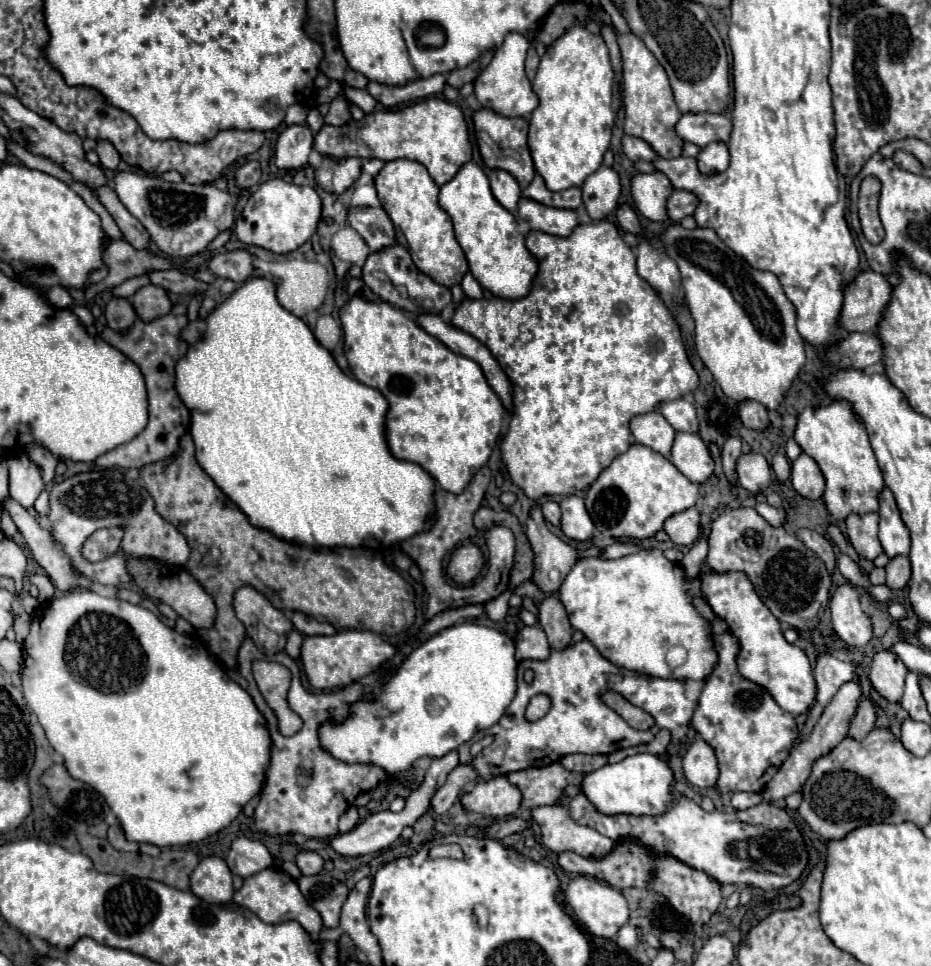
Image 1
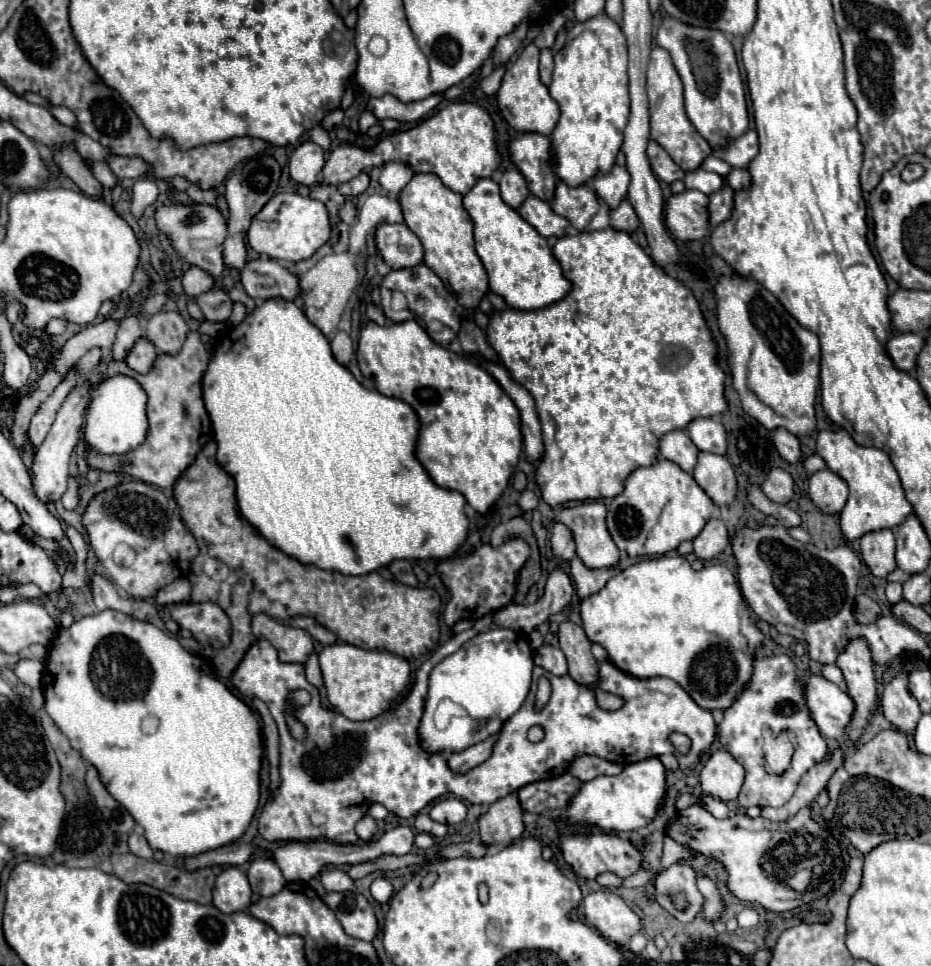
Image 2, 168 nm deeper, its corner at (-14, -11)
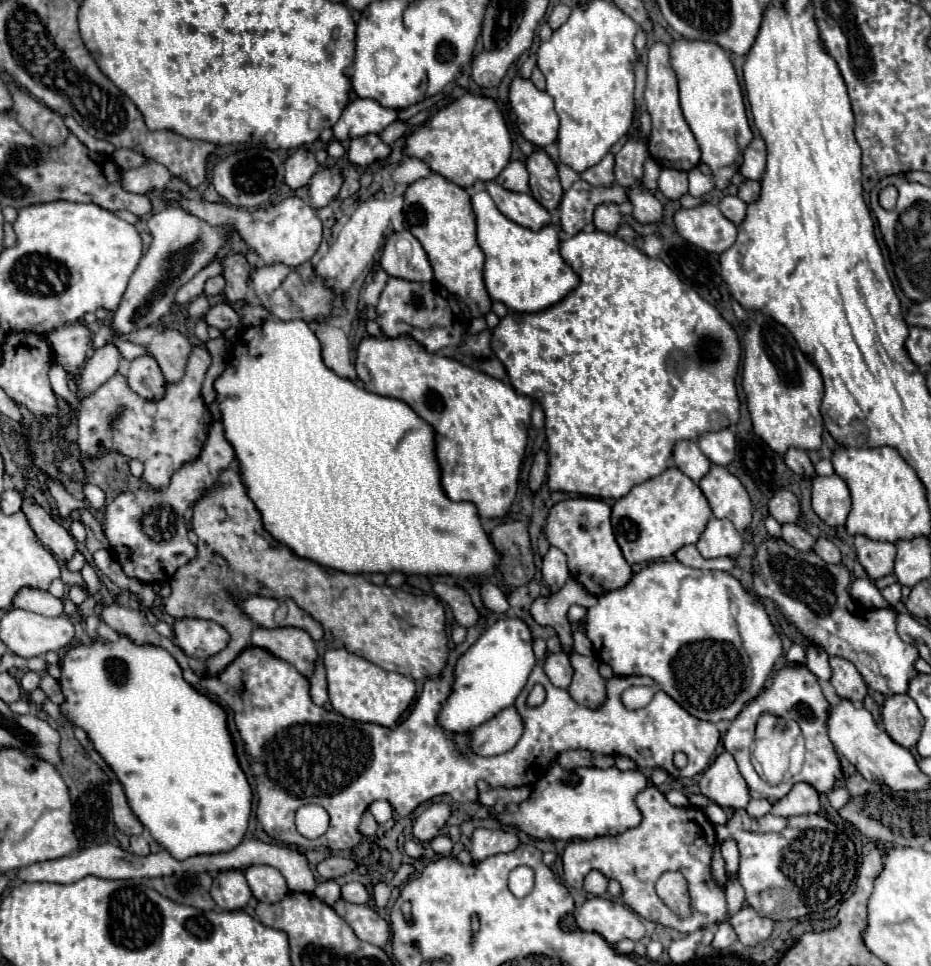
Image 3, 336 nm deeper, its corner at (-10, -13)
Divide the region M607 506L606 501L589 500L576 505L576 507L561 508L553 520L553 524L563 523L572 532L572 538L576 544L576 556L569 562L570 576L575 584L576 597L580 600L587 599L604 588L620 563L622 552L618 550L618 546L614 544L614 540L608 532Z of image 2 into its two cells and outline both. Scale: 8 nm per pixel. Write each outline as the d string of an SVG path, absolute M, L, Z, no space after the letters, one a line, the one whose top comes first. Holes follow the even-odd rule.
M589 500L576 505L576 507L561 508L553 520L553 524L563 523L570 529L574 544L576 544L576 556L582 560L588 569L612 569L616 571L619 566L618 563L620 563L622 552L618 550L618 546L614 544L614 540L608 532L607 506L606 501Z
M577 556L570 560L569 566L571 580L575 584L575 594L580 600L598 593L616 572L612 569L588 569Z

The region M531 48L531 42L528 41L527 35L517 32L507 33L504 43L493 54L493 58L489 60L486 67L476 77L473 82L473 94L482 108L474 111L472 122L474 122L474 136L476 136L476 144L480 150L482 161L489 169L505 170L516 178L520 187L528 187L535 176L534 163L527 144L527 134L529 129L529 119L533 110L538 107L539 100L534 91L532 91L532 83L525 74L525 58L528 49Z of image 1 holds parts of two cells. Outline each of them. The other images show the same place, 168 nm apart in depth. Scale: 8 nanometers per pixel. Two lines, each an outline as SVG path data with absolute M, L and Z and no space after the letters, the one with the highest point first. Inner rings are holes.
M517 32L507 33L504 43L493 54L486 67L473 82L473 94L480 105L506 117L530 117L533 110L538 107L539 100L534 91L532 83L525 74L525 58L531 42L527 35Z
M489 108L474 111L474 136L482 161L489 169L505 170L516 178L520 187L528 187L535 176L534 163L527 144L529 119L527 117L506 117Z

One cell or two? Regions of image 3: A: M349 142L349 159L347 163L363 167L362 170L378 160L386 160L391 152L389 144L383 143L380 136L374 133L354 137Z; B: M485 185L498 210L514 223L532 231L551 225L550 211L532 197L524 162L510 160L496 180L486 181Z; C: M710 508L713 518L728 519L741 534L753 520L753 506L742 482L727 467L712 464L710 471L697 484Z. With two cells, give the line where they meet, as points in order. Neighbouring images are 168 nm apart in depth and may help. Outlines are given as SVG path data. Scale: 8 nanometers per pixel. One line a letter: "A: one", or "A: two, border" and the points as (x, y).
A: one
B: two, border (494, 182), (508, 190), (528, 192), (530, 194)
C: one

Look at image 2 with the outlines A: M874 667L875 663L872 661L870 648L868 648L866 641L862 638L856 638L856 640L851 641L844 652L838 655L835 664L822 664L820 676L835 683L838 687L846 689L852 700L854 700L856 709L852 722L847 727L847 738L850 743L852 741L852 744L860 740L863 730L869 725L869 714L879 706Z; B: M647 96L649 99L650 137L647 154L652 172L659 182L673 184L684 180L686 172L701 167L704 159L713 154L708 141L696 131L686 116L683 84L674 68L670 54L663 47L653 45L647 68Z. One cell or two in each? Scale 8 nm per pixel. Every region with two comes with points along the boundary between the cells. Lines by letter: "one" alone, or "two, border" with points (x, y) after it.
A: two, border (835, 664), (842, 673), (846, 688)
B: two, border (651, 140), (653, 139), (685, 172)

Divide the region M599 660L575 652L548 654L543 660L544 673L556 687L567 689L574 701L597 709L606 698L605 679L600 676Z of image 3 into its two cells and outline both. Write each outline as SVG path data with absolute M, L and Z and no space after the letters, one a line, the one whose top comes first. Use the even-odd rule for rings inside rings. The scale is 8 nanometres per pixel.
M569 653L548 654L543 660L544 673L556 687L567 689L572 682L574 671L571 669Z
M570 652L569 658L571 669L574 671L572 682L567 687L570 696L580 705L590 709L602 706L606 698L606 684L598 670L599 660L595 655L579 655L575 652Z

